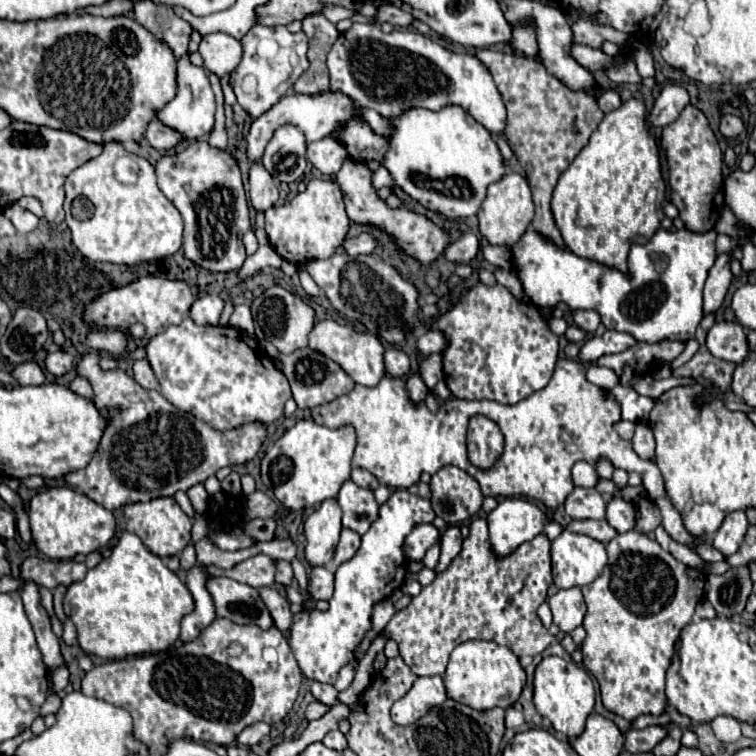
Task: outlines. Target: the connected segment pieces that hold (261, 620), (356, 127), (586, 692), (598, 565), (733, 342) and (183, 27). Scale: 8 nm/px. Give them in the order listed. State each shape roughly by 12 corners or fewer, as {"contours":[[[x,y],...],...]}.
{"contours":[[[212,577],[218,617],[260,629],[274,625],[258,589]],[[352,119],[332,137],[354,161],[380,161],[386,139]],[[544,657],[534,705],[576,739],[594,711],[594,683],[582,666]],[[564,529],[552,541],[558,589],[592,583],[608,561],[600,541]],[[714,323],[706,347],[714,357],[742,363],[750,353],[744,327]],[[134,3],[136,21],[166,41],[176,57],[188,53],[190,23],[172,7]]]}

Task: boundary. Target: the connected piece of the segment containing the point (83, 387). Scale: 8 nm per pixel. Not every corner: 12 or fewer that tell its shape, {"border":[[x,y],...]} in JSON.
{"border":[[80,376],[70,383],[70,389],[86,399],[92,399],[90,383]]}

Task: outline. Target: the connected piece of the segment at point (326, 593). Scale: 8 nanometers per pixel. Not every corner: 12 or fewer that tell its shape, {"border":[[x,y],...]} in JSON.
{"border":[[312,567],[308,593],[330,601],[334,573],[328,567]]}

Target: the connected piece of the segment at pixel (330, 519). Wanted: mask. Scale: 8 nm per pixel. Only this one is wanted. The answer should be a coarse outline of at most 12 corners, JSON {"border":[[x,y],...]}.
{"border":[[328,499],[304,523],[310,565],[332,561],[342,509]]}

